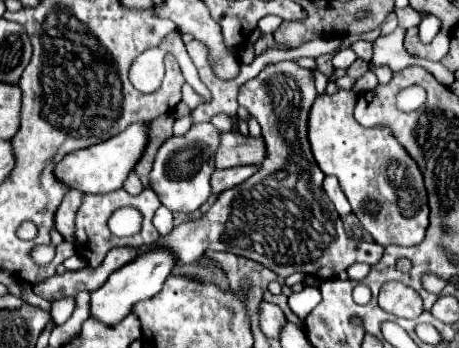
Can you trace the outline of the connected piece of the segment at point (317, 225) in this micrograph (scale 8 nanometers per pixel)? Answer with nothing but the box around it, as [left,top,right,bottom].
[152,61,384,279]

